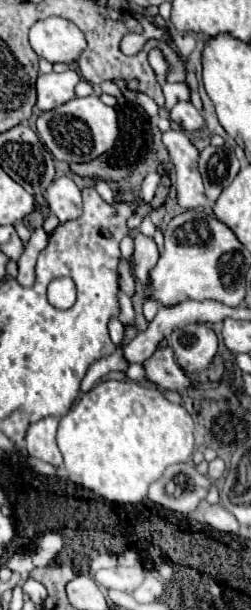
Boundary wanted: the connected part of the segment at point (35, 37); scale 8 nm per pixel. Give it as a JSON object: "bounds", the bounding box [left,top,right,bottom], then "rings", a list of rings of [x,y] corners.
{"bounds":[29,17,87,63],"rings":[[[47,17],[29,29],[33,51],[49,63],[73,63],[87,47],[83,31],[61,17]]]}

